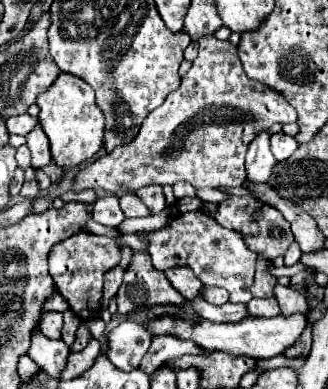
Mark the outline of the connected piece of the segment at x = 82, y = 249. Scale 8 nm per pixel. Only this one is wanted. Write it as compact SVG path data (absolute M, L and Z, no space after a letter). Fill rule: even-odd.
M80 233L72 235L72 239L66 239L64 243L58 243L54 247L52 255L48 257L50 275L56 281L58 293L70 303L70 309L80 319L92 319L100 315L100 299L102 299L102 277L108 269L116 267L120 263L120 249L112 237L98 237L92 233Z

